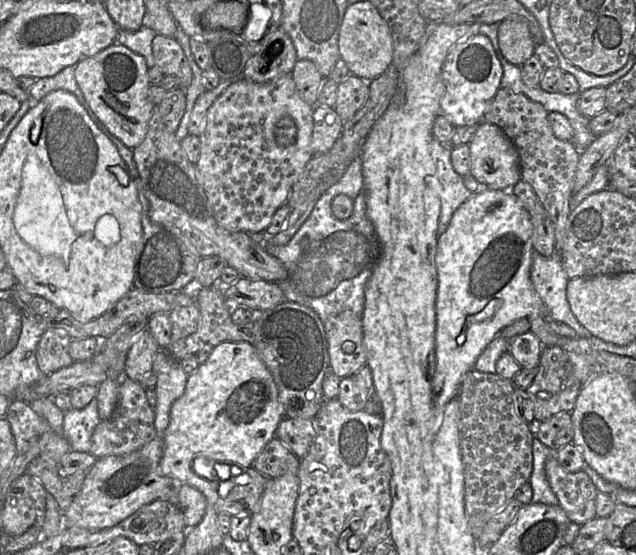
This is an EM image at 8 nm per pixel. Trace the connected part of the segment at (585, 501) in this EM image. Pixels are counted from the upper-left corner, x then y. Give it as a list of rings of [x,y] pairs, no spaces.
[[[554,453],[546,459],[545,473],[558,505],[571,523],[582,525],[596,517],[595,500],[599,491],[584,471],[565,471]]]

